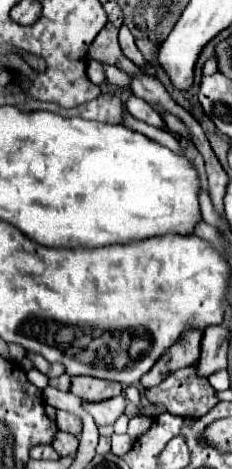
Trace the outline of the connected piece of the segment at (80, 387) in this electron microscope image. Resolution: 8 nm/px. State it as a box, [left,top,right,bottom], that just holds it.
[70,376,122,402]

